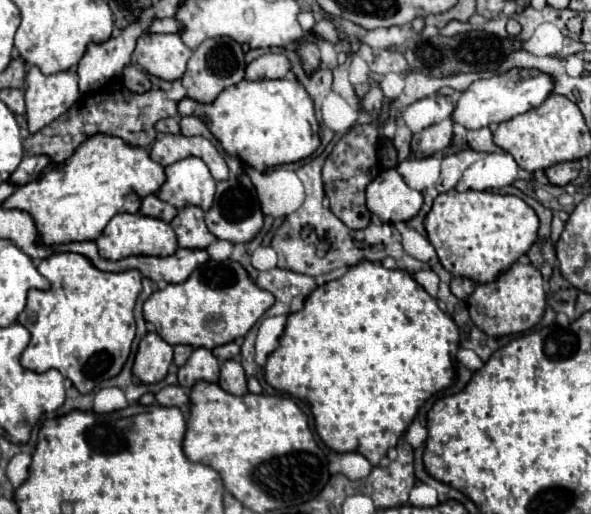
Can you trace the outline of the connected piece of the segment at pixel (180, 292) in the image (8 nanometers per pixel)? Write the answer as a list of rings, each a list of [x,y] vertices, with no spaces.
[[[206,261],[200,265],[184,283],[178,285],[166,285],[164,289],[158,289],[150,295],[150,299],[144,303],[144,319],[154,325],[156,333],[170,345],[190,345],[190,347],[204,347],[204,349],[214,349],[226,343],[232,343],[238,337],[244,337],[252,325],[272,307],[274,295],[270,291],[260,289],[246,269],[236,263],[236,261]]]

